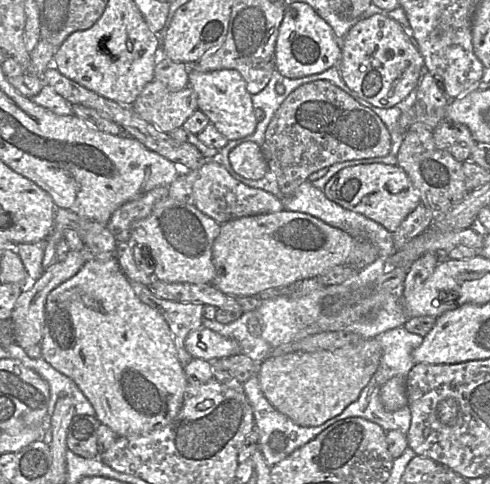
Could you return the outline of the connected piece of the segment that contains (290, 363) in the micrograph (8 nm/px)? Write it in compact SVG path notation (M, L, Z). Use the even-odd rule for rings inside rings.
M376 338L336 350L297 351L261 362L258 380L264 397L300 426L319 426L354 402L377 371L382 348Z

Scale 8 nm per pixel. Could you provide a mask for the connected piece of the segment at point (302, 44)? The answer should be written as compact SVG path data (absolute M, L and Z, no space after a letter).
M286 3L275 48L275 67L281 75L296 79L319 74L331 67L337 67L341 52L341 40L336 38L332 28L309 4Z

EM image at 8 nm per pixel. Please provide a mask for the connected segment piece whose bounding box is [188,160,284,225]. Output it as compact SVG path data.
M207 160L200 167L188 171L191 177L195 206L220 225L230 220L275 213L284 210L282 202L273 194L262 189L249 187L234 178L218 160Z

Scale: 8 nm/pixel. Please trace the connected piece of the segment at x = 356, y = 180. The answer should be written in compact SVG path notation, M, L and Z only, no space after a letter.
M372 163L342 169L323 190L325 196L345 209L362 214L394 233L403 220L421 202L420 193L407 173L399 165Z

